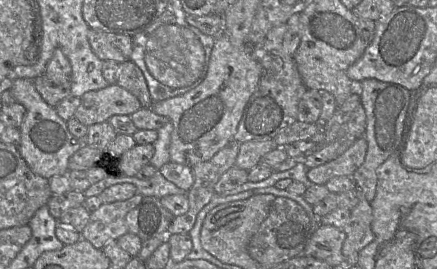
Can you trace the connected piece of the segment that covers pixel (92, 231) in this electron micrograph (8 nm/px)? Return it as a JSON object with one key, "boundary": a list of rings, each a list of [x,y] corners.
{"boundary":[[[137,193],[127,200],[103,203],[97,210],[91,212],[89,221],[81,232],[82,239],[101,250],[108,241],[118,240],[129,232],[126,216],[143,197]]]}

